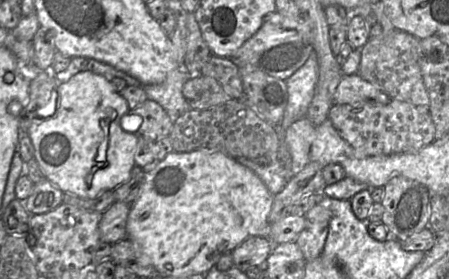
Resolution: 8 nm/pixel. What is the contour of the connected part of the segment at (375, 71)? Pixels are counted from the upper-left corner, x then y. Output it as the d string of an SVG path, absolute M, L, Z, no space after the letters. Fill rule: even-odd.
M398 29L382 37L369 38L361 48L357 74L383 89L392 99L429 107L430 100L418 61L419 45L418 37Z

